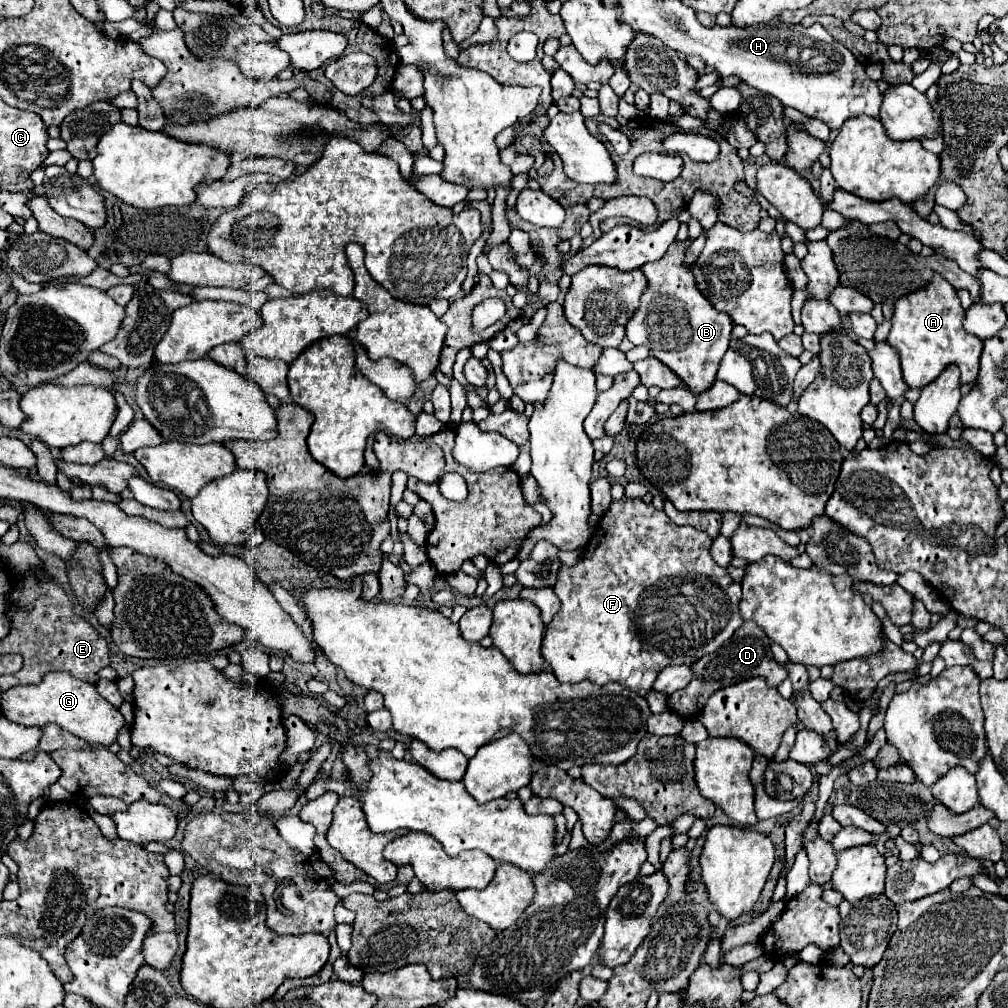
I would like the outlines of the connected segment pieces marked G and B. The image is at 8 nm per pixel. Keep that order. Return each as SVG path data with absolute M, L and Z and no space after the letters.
M47 672L39 684L15 686L3 692L1 712L7 720L21 726L45 726L55 722L67 732L79 736L89 744L111 746L117 740L117 732L123 728L123 714L113 708L103 696L99 696L95 684L77 680L67 672Z
M689 238L685 242L675 240L661 260L641 268L647 276L647 288L641 294L641 306L625 326L625 336L635 346L647 346L655 358L681 376L685 386L699 394L715 382L719 362L729 348L733 320L729 314L717 312L697 288L693 268L683 264L689 246Z

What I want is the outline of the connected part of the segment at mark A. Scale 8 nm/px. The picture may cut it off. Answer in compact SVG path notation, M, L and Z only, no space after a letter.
M933 274L931 282L917 292L901 296L895 302L893 312L893 326L889 332L887 342L897 350L901 358L903 380L911 388L923 388L931 380L939 376L939 372L949 366L957 364L961 370L961 382L973 384L979 372L979 356L983 342L977 336L971 336L963 328L963 306L955 294L955 288L949 286L947 280Z

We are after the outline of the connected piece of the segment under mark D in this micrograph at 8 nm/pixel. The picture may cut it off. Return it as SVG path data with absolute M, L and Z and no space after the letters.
M743 622L743 626L733 634L729 644L723 644L717 652L707 654L693 664L693 680L685 688L681 688L669 696L671 710L675 710L685 720L693 720L703 712L707 698L715 690L725 688L729 684L737 684L741 680L753 678L753 676L765 678L769 686L779 686L787 678L787 670L775 662L769 644L771 644L769 638L765 636L765 632L761 628L757 628L757 624Z

